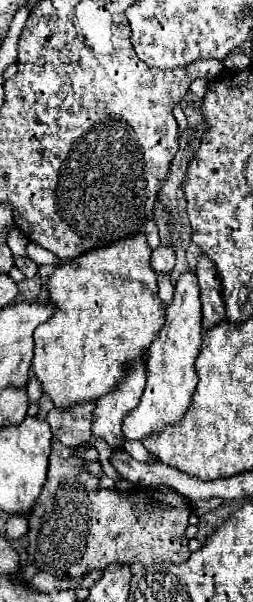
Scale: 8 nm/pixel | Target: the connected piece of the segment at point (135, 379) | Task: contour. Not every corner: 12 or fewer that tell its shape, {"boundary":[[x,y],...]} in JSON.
{"boundary":[[145,361],[97,401],[91,437],[121,447],[123,419],[145,387]]}

